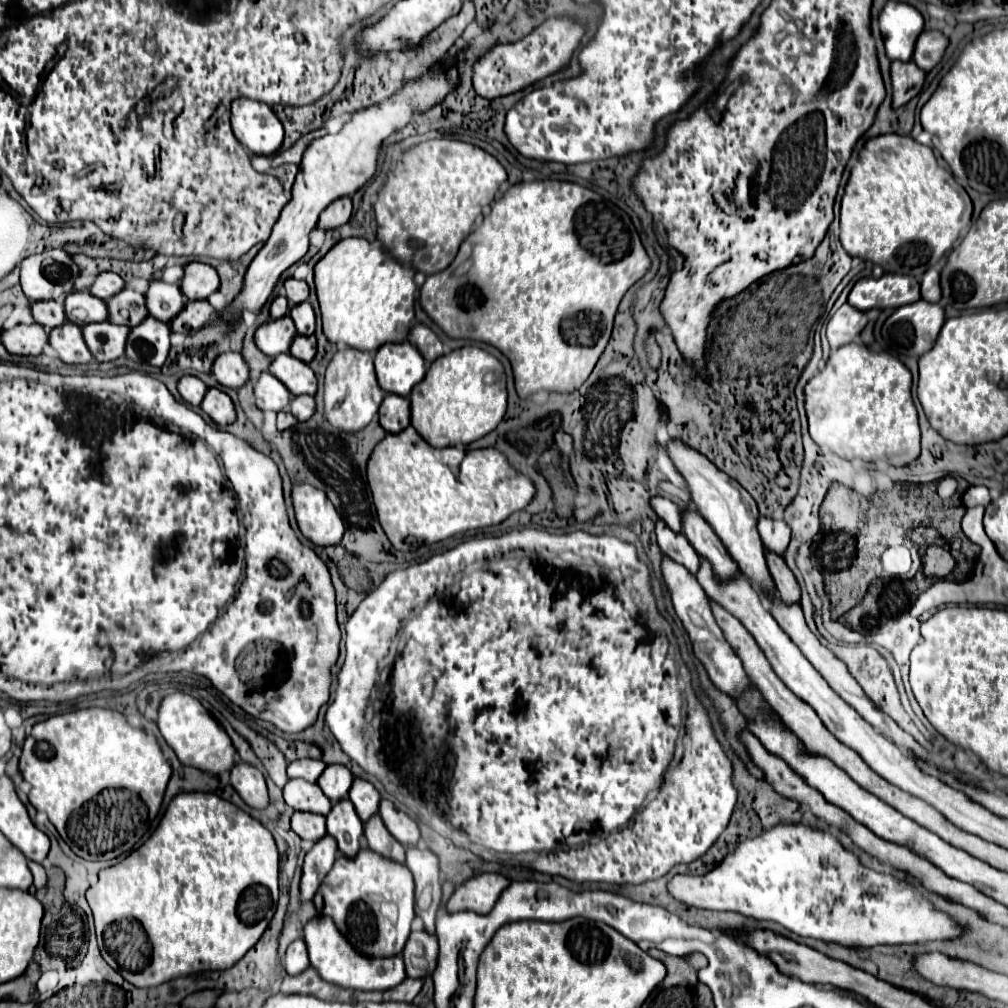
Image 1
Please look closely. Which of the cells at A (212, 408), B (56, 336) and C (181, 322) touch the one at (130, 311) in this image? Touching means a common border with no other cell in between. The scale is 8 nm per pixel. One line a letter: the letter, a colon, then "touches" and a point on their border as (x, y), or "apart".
A: apart
B: apart
C: apart

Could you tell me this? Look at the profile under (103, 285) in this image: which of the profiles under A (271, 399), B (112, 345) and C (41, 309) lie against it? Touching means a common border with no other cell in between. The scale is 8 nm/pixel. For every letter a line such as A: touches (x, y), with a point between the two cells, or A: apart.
A: apart
B: apart
C: apart

